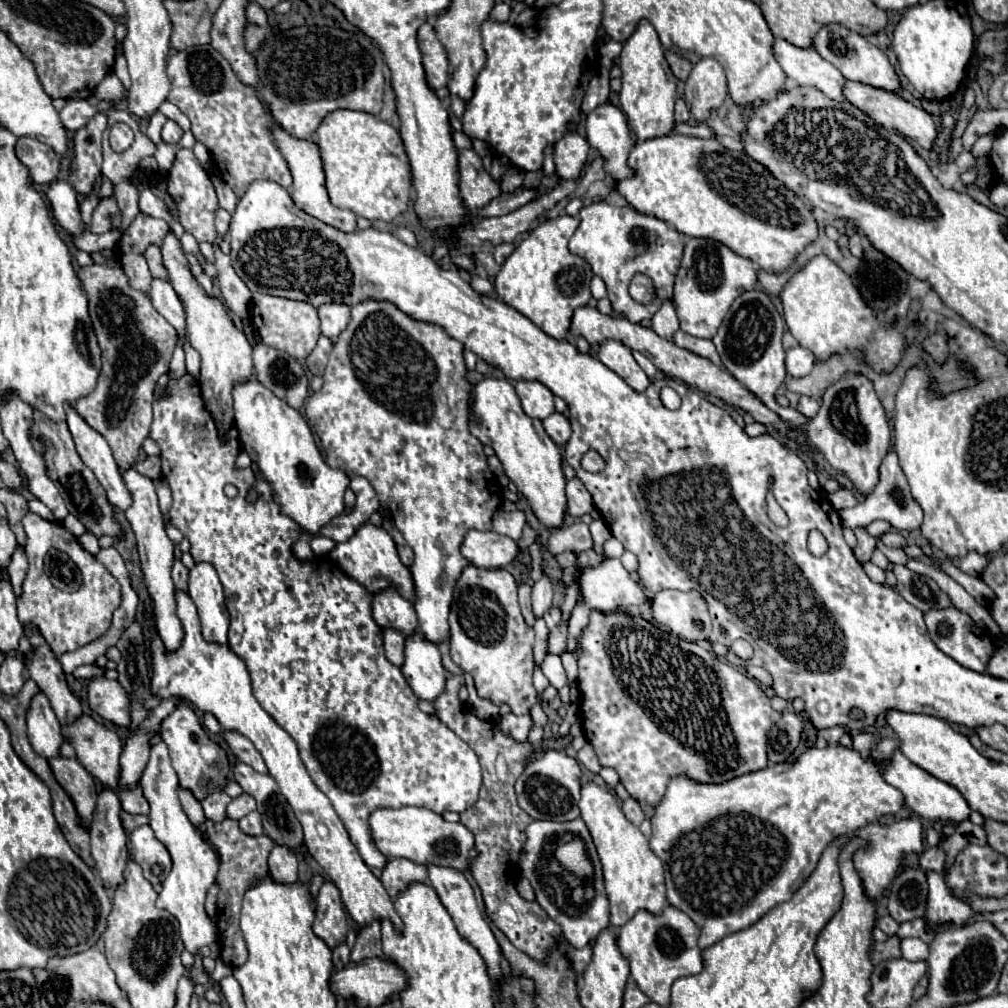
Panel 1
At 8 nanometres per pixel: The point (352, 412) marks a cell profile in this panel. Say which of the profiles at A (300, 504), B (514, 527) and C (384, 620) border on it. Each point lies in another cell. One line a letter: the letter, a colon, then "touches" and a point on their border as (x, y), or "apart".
A: touches (320, 447)
B: touches (492, 517)
C: touches (416, 614)

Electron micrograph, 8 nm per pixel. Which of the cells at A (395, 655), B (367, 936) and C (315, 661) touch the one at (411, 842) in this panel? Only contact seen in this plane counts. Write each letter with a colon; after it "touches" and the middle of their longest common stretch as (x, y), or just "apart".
A: apart
B: apart
C: touches (393, 808)

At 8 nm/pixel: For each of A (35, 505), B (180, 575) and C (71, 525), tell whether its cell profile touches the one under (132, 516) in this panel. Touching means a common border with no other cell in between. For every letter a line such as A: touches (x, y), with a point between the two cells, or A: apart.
A: apart
B: touches (171, 570)
C: apart

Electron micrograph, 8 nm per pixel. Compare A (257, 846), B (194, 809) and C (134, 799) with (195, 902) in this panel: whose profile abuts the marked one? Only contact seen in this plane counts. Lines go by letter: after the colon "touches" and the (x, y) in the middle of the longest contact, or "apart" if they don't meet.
A: touches (212, 850)
B: touches (182, 807)
C: touches (144, 797)

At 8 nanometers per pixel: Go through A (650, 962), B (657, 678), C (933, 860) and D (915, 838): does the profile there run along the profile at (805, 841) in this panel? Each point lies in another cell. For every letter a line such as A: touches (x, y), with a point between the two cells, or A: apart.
A: touches (692, 920)
B: touches (706, 782)
C: apart
D: touches (862, 827)

